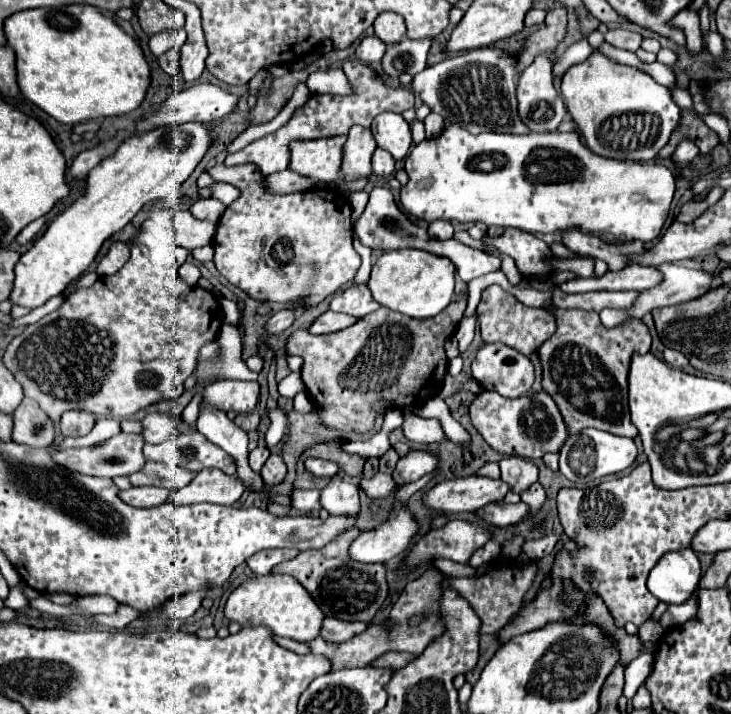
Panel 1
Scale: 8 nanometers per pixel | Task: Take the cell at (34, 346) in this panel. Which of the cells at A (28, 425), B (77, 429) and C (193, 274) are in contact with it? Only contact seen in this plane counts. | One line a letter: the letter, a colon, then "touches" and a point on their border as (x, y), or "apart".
A: touches (40, 407)
B: touches (78, 409)
C: touches (185, 280)

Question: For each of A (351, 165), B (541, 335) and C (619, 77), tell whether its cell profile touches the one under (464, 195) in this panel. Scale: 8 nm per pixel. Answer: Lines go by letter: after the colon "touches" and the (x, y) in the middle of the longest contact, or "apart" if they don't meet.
A: apart
B: apart
C: touches (610, 157)

